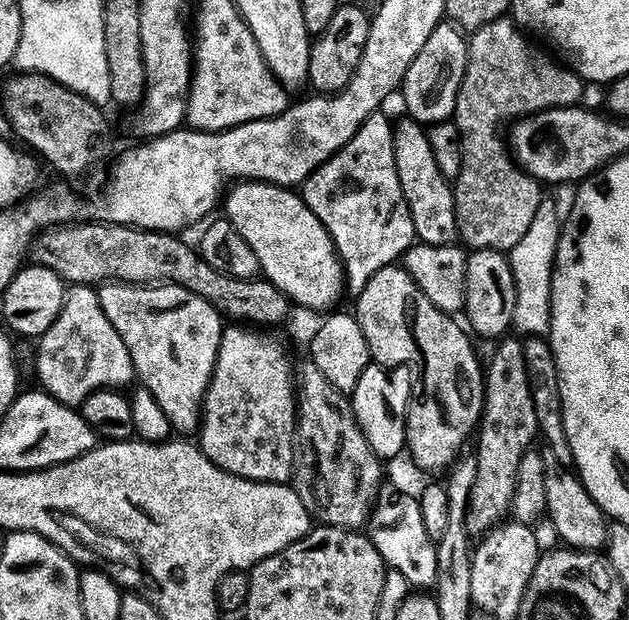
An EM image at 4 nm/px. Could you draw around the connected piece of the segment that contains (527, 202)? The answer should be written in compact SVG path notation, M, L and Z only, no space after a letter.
M513 18L497 19L484 25L469 36L470 56L464 73L462 88L456 101L453 122L457 123L462 135L462 172L453 180L454 208L459 240L471 252L500 251L508 253L524 233L532 229L532 221L544 202L543 184L518 166L513 154L508 150L507 140L498 132L502 119L537 115L540 111L551 111L557 107L573 107L582 103L584 80L575 75L569 66L553 63L542 51L537 51L526 39Z

